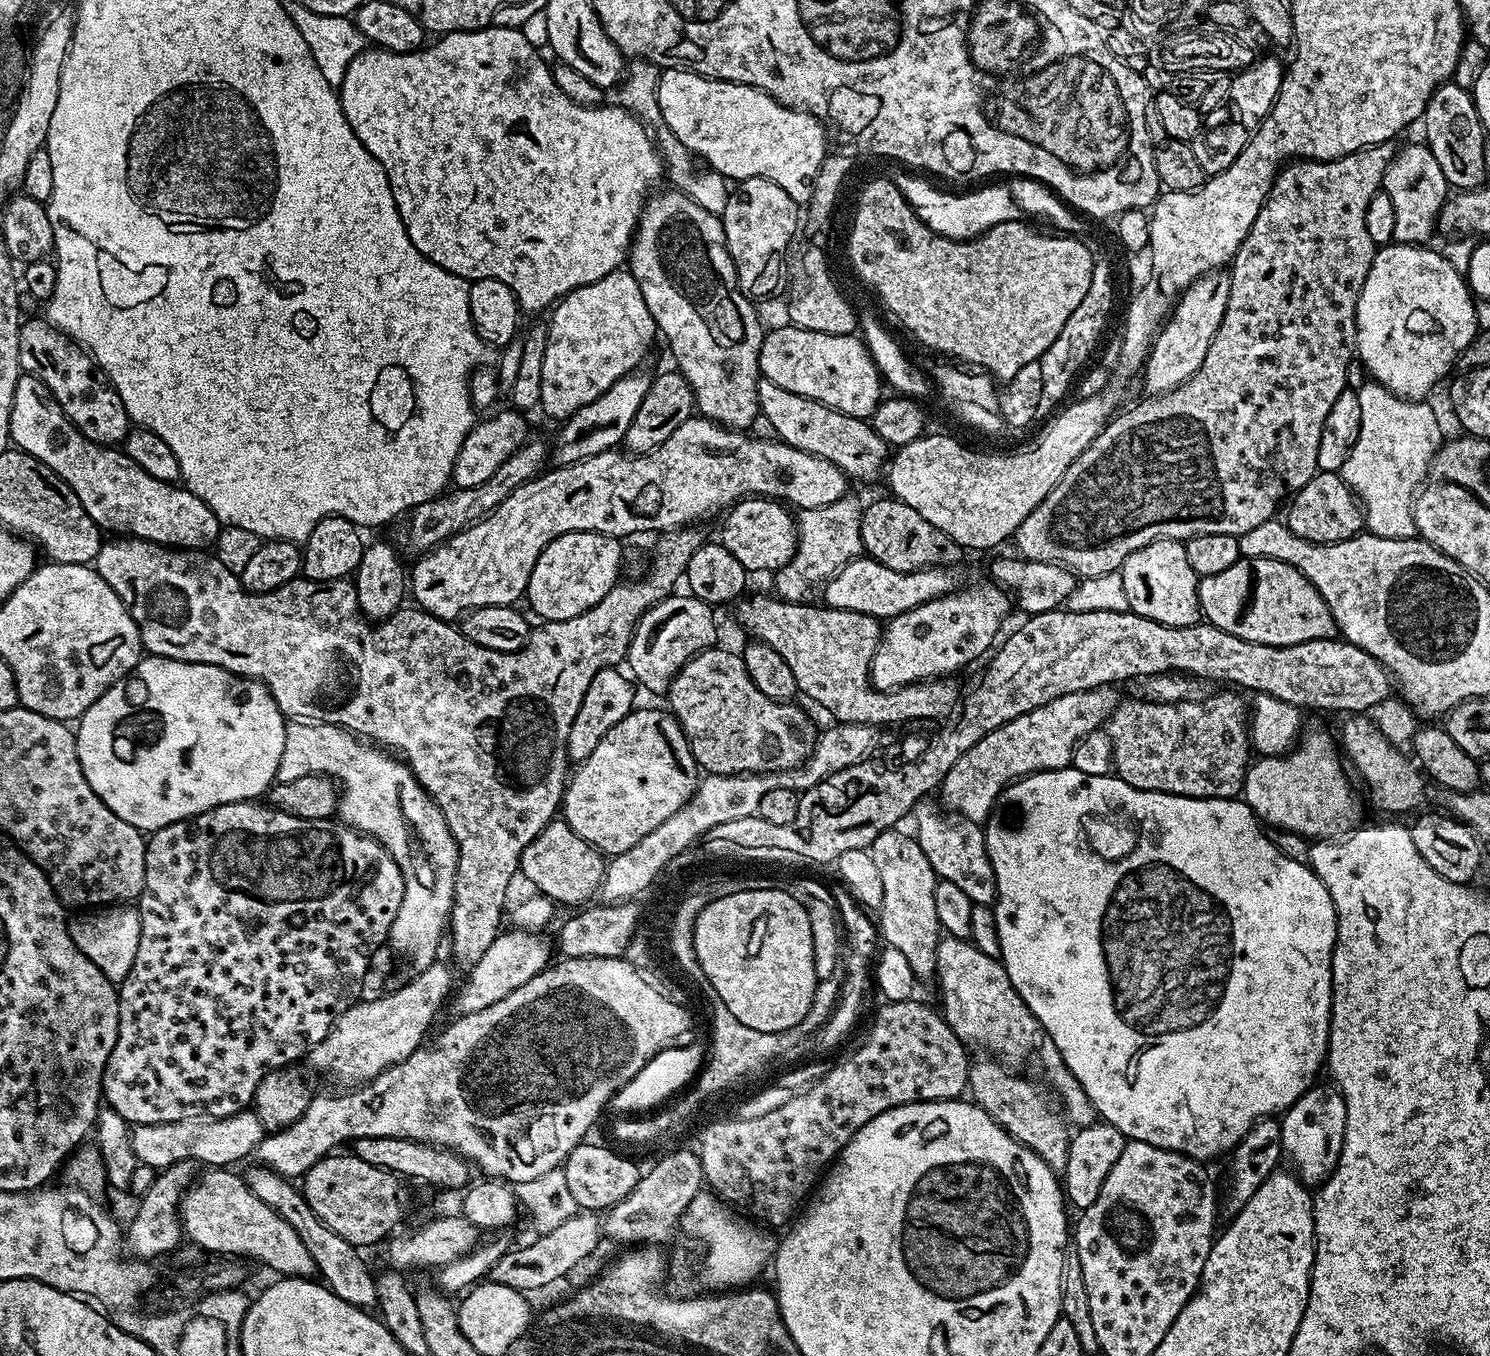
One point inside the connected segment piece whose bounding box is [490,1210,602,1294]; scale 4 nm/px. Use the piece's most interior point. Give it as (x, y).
(545, 1259)

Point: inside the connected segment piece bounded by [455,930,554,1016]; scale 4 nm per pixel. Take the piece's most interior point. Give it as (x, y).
(514, 957)

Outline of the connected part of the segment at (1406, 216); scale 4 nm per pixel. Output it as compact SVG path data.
M1426 143L1408 144L1393 155L1384 171L1382 190L1394 206L1393 241L1397 244L1427 245L1434 233L1434 221L1440 206L1450 195L1450 187Z

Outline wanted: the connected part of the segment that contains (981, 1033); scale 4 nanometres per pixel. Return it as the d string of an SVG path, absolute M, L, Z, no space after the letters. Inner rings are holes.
M945 935L936 951L935 979L940 980L939 1007L944 1020L965 1046L972 1050L981 1048L984 1051L981 1053L999 1060L1005 1066L1022 1063L1024 1056L1032 1052L1044 1075L1043 1083L1058 1097L1064 1119L1069 1125L1077 1129L1097 1123L1096 1107L1090 1102L1086 1090L1082 1090L1078 1078L1074 1078L1074 1074L1064 1064L1058 1046L1054 1046L1042 1022L1038 1022L1030 1006L1022 1002L1018 990L1014 990L997 957L982 954L982 950L975 948L968 940Z

